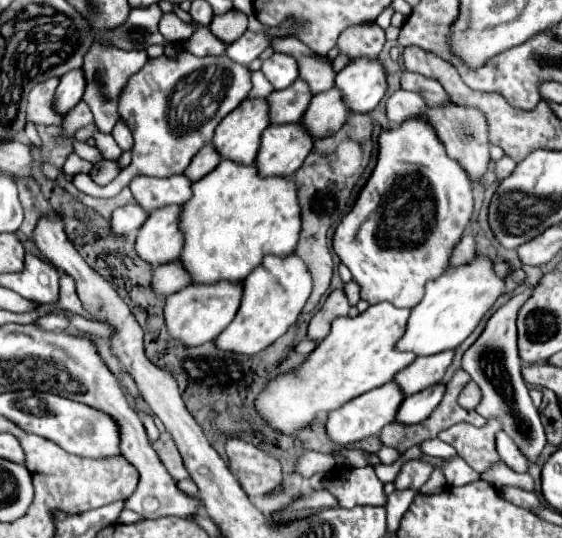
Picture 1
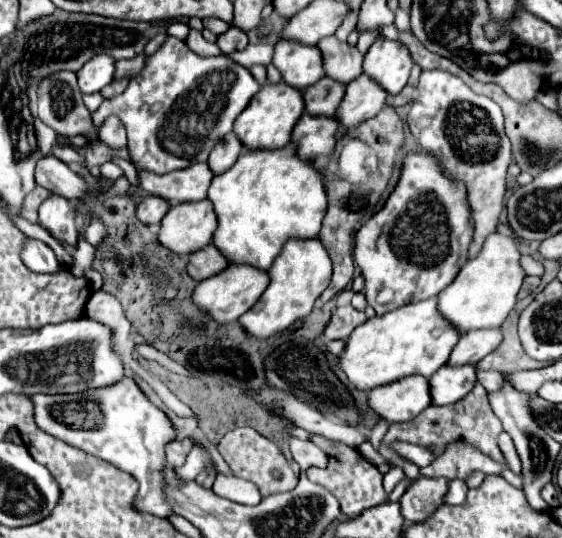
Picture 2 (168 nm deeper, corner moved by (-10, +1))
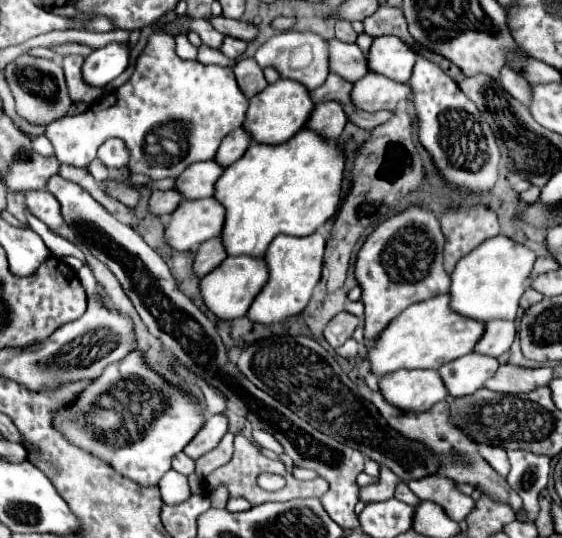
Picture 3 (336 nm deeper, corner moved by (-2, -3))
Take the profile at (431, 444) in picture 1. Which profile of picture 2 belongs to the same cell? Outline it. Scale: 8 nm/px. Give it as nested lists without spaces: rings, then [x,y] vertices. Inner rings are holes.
[[[398,442],[398,444],[392,444],[392,448],[394,448],[398,454],[402,454],[404,458],[412,460],[414,464],[418,464],[420,468],[432,464],[432,462],[438,458],[438,454],[432,454],[432,450],[424,450],[424,446],[412,446],[412,444],[402,444],[402,442]]]

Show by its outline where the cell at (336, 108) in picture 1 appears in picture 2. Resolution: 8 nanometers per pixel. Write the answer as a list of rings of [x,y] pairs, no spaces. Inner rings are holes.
[[[362,74],[350,84],[346,84],[346,94],[340,102],[340,110],[336,110],[334,118],[346,128],[356,128],[368,118],[374,118],[386,100],[386,90],[378,86],[370,76]]]

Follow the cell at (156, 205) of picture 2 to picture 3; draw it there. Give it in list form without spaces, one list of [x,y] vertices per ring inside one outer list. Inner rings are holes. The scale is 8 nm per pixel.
[[[156,190],[150,198],[150,212],[160,214],[160,216],[162,214],[172,214],[178,208],[180,200],[182,198],[180,198],[180,194],[176,194],[176,190],[166,190],[166,192]]]

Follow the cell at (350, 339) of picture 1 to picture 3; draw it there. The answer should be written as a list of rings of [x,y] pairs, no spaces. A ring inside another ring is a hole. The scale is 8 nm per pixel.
[[[442,294],[408,306],[396,320],[392,320],[372,344],[368,362],[376,374],[388,374],[398,368],[440,368],[464,354],[470,354],[480,334],[484,334],[484,326],[484,322],[456,314],[450,308],[450,294]]]

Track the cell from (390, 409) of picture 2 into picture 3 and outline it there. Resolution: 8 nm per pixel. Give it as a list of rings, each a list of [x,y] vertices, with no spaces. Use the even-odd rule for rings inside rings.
[[[398,370],[380,380],[384,398],[402,410],[428,410],[448,396],[438,370]]]

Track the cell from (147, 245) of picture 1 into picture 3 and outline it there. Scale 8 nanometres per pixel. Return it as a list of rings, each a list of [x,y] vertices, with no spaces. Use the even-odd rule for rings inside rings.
[[[204,198],[204,200],[196,200],[196,202],[188,202],[182,200],[180,206],[172,212],[170,222],[166,224],[166,242],[178,250],[178,252],[188,252],[198,248],[202,242],[220,236],[222,228],[224,228],[224,216],[226,216],[226,208],[216,200],[216,198]]]

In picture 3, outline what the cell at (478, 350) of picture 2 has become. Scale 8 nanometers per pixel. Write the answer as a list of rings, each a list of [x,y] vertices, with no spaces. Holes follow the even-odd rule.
[[[492,320],[488,322],[486,332],[476,344],[474,352],[498,358],[510,350],[514,338],[516,338],[516,324],[512,320]]]

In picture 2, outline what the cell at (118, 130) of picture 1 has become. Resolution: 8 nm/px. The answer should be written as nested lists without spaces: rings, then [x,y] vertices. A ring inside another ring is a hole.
[[[194,164],[172,174],[152,174],[148,170],[136,170],[140,188],[152,196],[160,196],[170,204],[204,200],[212,180],[212,172],[206,164]]]

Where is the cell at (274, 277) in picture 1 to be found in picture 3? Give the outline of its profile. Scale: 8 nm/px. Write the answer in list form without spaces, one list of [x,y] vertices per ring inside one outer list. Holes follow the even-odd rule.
[[[314,232],[310,236],[304,236],[304,238],[278,234],[266,252],[266,262],[270,268],[270,280],[262,288],[262,292],[256,296],[256,300],[252,302],[246,316],[252,322],[272,324],[272,322],[280,322],[288,316],[300,314],[310,300],[314,286],[320,280],[322,264],[324,264],[324,244],[326,244],[326,240],[320,232]]]

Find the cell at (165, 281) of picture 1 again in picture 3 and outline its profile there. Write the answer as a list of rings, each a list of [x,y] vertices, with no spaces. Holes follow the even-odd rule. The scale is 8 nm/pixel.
[[[220,236],[210,238],[208,242],[200,244],[198,252],[196,252],[196,260],[194,260],[194,272],[202,278],[206,274],[210,274],[214,268],[218,268],[222,264],[222,260],[226,258],[226,248]]]

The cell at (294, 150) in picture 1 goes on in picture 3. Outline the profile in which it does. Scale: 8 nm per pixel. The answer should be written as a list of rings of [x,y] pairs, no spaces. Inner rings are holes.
[[[324,102],[314,108],[306,128],[312,128],[314,132],[326,136],[328,140],[336,140],[342,134],[346,122],[348,118],[338,102]]]

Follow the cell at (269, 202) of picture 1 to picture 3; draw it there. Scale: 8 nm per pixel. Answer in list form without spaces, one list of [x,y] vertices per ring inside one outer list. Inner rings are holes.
[[[302,128],[294,138],[280,146],[268,146],[268,144],[250,144],[246,154],[228,166],[220,180],[216,182],[216,194],[214,198],[224,204],[226,208],[226,222],[222,230],[224,246],[230,256],[248,254],[256,258],[264,258],[270,242],[278,234],[290,234],[290,236],[308,236],[316,232],[326,220],[330,220],[342,200],[342,176],[346,166],[346,154],[344,146],[332,144],[324,136],[316,134],[310,128]]]

